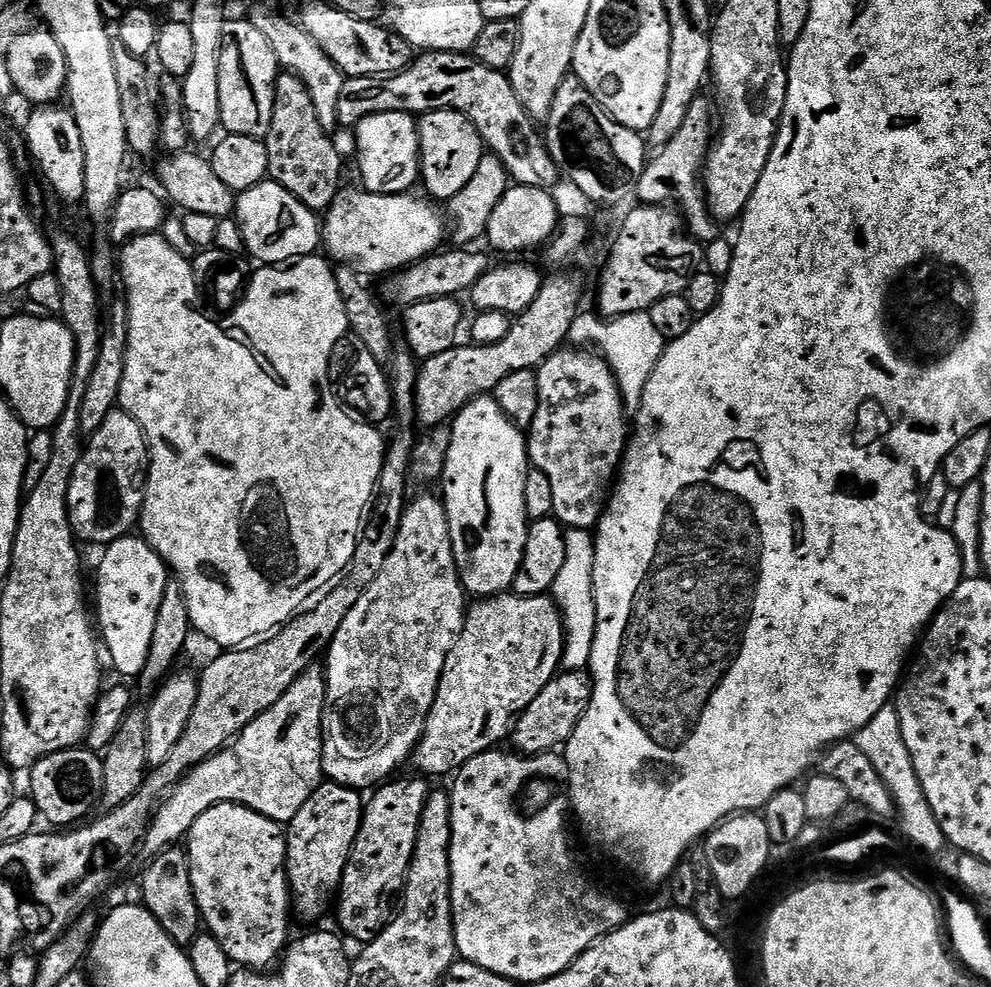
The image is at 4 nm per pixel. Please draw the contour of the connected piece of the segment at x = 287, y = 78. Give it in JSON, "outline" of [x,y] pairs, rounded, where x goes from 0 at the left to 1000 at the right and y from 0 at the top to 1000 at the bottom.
{"outline":[[[290,71],[284,72],[279,78],[279,94],[276,95],[276,120],[272,120],[272,132],[265,139],[270,157],[270,177],[297,201],[301,201],[316,215],[326,216],[335,207],[343,186],[343,154],[334,142],[332,135],[321,124],[321,116],[313,99],[313,93],[304,81]]]}

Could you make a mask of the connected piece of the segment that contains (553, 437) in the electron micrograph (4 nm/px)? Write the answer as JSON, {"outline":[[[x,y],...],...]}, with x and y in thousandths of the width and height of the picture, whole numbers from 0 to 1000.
{"outline":[[[581,351],[566,352],[558,361],[552,361],[540,379],[543,413],[531,438],[536,473],[551,480],[557,502],[557,523],[570,536],[600,536],[636,445],[626,390],[607,361]]]}

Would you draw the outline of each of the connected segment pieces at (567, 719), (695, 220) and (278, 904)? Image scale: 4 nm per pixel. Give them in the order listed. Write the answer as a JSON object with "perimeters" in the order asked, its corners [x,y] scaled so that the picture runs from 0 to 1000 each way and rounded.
{"perimeters":[[[[585,679],[566,680],[560,689],[550,695],[547,703],[543,703],[543,707],[539,707],[539,711],[535,711],[535,715],[531,715],[531,719],[521,726],[515,750],[521,753],[522,763],[542,766],[544,762],[556,762],[572,755],[583,732],[591,723],[598,704],[597,690],[589,684]]],[[[703,99],[699,102],[695,110],[692,111],[688,128],[684,128],[680,138],[664,151],[659,162],[657,159],[656,165],[651,169],[649,176],[646,177],[644,187],[644,199],[647,199],[650,202],[647,204],[654,209],[669,208],[677,201],[678,195],[687,195],[688,198],[694,199],[690,203],[688,219],[691,224],[698,223],[697,238],[706,245],[713,244],[719,238],[717,236],[719,224],[712,218],[709,210],[706,210],[707,212],[702,211],[702,203],[698,200],[701,195],[704,195],[704,177],[716,149],[718,138],[718,131],[716,132],[717,118],[719,121],[719,110],[718,113],[714,110],[714,105],[709,99]]],[[[218,815],[201,827],[191,841],[188,866],[205,939],[218,949],[235,978],[246,983],[266,983],[271,980],[269,977],[277,978],[293,952],[293,905],[291,883],[287,879],[291,857],[284,836],[242,815]]]]}

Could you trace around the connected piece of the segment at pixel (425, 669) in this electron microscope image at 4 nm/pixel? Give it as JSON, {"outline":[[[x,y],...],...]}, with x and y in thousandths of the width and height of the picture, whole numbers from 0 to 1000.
{"outline":[[[443,502],[424,503],[409,514],[400,548],[390,569],[385,569],[385,578],[381,578],[381,586],[357,610],[329,658],[331,677],[323,746],[327,750],[327,786],[332,791],[360,800],[374,799],[391,791],[395,782],[415,767],[438,715],[450,667],[468,633],[468,608],[470,601],[460,575],[447,506]]]}

